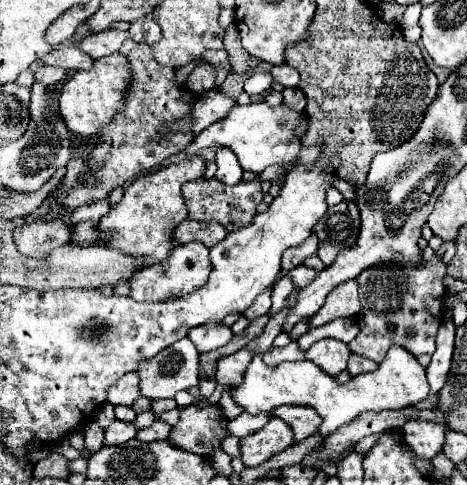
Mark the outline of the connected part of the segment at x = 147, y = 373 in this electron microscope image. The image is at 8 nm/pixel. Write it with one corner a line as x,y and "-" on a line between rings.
182,338
176,344
164,348
150,360
142,360
138,366
138,376
140,376
140,394
148,400
160,400
160,398
174,398
176,392
188,390
192,386
200,384
198,378
198,350
196,346
188,340

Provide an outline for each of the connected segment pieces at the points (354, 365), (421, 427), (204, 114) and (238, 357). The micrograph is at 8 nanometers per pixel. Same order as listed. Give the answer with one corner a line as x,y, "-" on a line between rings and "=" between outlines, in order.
350,354
348,372
350,372
352,376
356,376
356,374
360,374
360,372
368,372
368,370
372,370
374,366
378,366
374,360
362,358
362,356
358,356
358,354
=
410,420
404,424
404,440
408,446
426,460
432,460
438,452
442,452
444,446
444,434
446,430
438,424
428,424
424,420
=
220,90
204,92
196,102
196,108
192,108
192,114
196,116
196,124
192,124
194,134
202,132
206,126
210,126
216,120
222,120
234,104
236,104
236,98
230,98
=
244,346
242,350
238,350
236,354
224,356
222,360
218,360
218,368
216,368
216,382
222,384
224,388
236,388
240,386
240,382
244,380
244,370
250,364
254,352

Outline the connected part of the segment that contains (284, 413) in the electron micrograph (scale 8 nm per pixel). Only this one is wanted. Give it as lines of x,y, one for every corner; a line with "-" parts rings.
276,408
272,411
274,416
280,416
294,432
294,440
300,442
304,440
306,436
312,436
312,432
318,432
318,426
320,426
320,416
316,410
312,408

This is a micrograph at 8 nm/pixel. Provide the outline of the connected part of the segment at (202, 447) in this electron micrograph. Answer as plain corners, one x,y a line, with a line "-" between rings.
192,404
182,408
180,420
172,426
168,442
192,454
206,456
226,438
226,416
218,404

